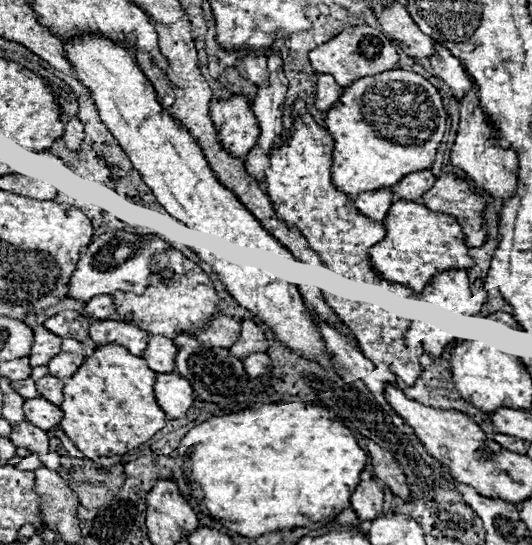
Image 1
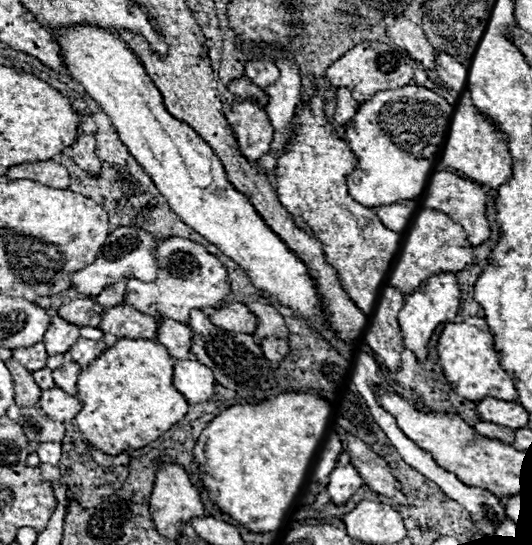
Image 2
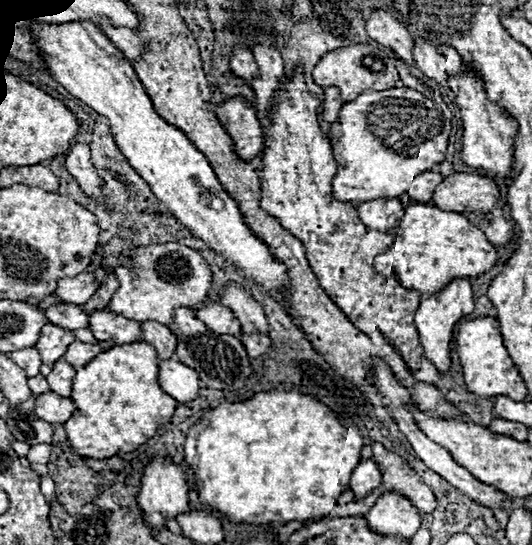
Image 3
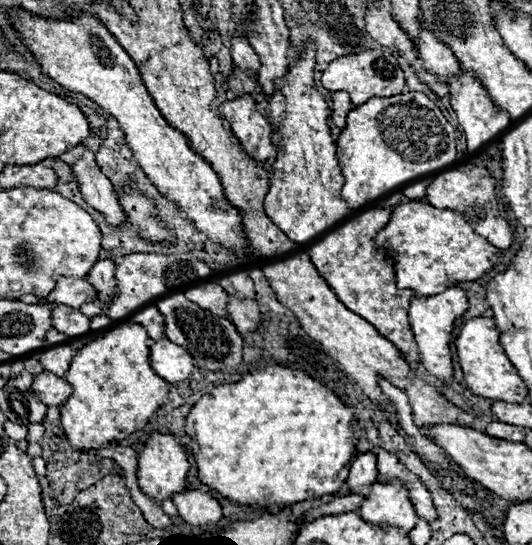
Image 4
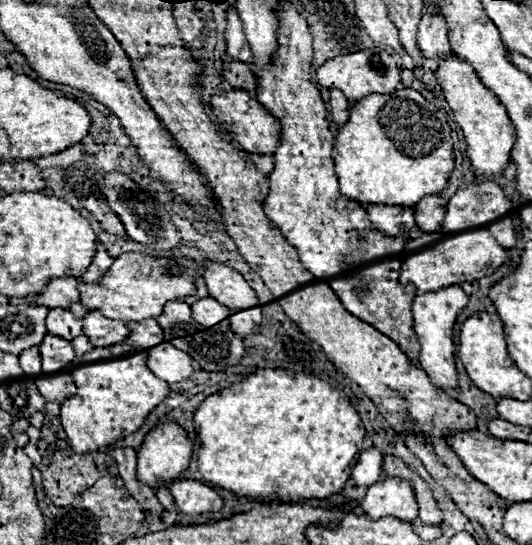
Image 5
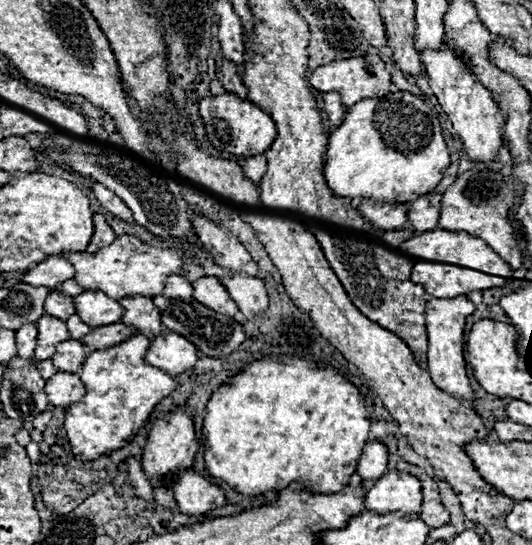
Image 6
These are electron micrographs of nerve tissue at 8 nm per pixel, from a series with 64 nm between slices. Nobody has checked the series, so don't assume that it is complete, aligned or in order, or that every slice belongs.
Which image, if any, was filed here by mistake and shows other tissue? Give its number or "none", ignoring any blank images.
none

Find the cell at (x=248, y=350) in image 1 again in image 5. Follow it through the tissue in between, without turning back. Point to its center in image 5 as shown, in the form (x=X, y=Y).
(x=226, y=285)

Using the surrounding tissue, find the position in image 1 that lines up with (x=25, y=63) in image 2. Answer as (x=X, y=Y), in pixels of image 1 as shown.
(x=16, y=55)

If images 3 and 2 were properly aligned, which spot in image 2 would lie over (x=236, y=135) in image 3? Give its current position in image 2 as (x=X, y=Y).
(x=247, y=132)

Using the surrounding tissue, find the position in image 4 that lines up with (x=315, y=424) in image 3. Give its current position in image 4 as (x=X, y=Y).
(x=312, y=407)

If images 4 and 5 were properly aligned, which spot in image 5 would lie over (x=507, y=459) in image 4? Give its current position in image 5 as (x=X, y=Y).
(x=507, y=457)

